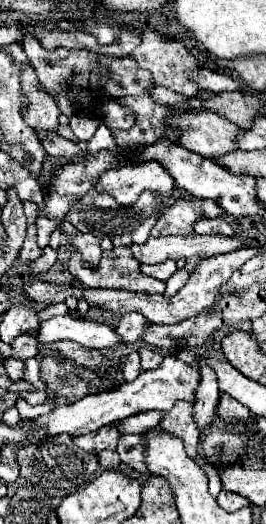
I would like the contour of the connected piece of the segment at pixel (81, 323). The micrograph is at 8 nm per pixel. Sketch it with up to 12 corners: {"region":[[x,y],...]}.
{"region":[[66,315],[40,323],[38,341],[96,349],[122,343],[110,325]]}

